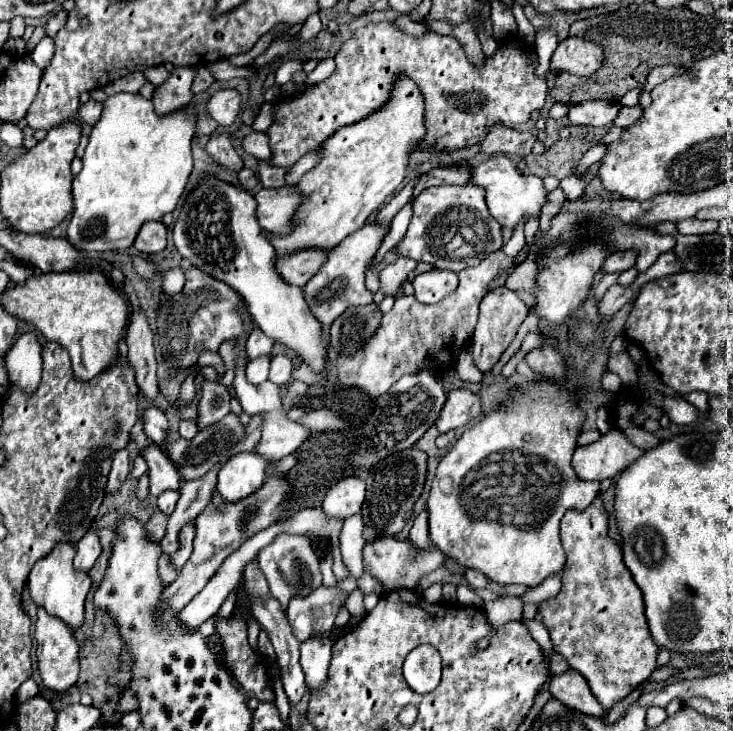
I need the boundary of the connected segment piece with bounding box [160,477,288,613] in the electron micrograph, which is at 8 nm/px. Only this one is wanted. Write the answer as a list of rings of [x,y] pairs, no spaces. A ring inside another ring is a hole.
[[[268,477],[264,487],[260,487],[256,493],[246,497],[244,501],[238,503],[224,503],[224,507],[218,511],[212,507],[212,503],[204,509],[204,513],[198,515],[196,519],[196,539],[194,539],[194,551],[184,565],[182,573],[174,583],[170,583],[164,589],[164,595],[160,601],[166,603],[168,611],[180,611],[186,607],[186,603],[210,581],[210,577],[220,569],[224,559],[234,553],[246,539],[256,535],[258,531],[270,527],[284,515],[284,499],[286,499],[288,483],[282,477]]]

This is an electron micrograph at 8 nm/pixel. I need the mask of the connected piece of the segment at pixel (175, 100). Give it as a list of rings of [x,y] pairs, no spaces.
[[[176,67],[170,77],[154,87],[154,109],[158,115],[168,115],[192,101],[192,85],[194,69],[192,67]]]

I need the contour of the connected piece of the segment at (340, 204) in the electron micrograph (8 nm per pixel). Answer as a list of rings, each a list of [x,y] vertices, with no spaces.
[[[398,79],[392,89],[392,99],[376,113],[366,117],[360,123],[354,123],[350,127],[338,129],[324,145],[320,151],[320,161],[316,167],[312,167],[298,183],[296,191],[308,199],[300,211],[296,211],[296,231],[292,235],[272,235],[268,233],[270,243],[276,247],[276,259],[284,257],[288,253],[304,251],[304,249],[320,249],[320,251],[330,251],[334,249],[344,237],[350,233],[358,231],[360,227],[366,225],[370,213],[378,211],[382,203],[386,201],[388,195],[396,191],[396,187],[402,183],[406,177],[406,163],[410,159],[410,153],[418,145],[418,141],[424,137],[424,99],[412,79]]]

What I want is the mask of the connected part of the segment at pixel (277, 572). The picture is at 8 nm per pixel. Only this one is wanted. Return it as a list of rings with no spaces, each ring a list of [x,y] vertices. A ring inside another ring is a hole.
[[[278,535],[268,547],[264,547],[258,553],[258,565],[268,581],[270,595],[280,601],[280,607],[286,611],[290,599],[300,591],[302,595],[308,595],[308,591],[322,585],[322,573],[320,573],[320,559],[312,547],[312,541],[306,535]]]

